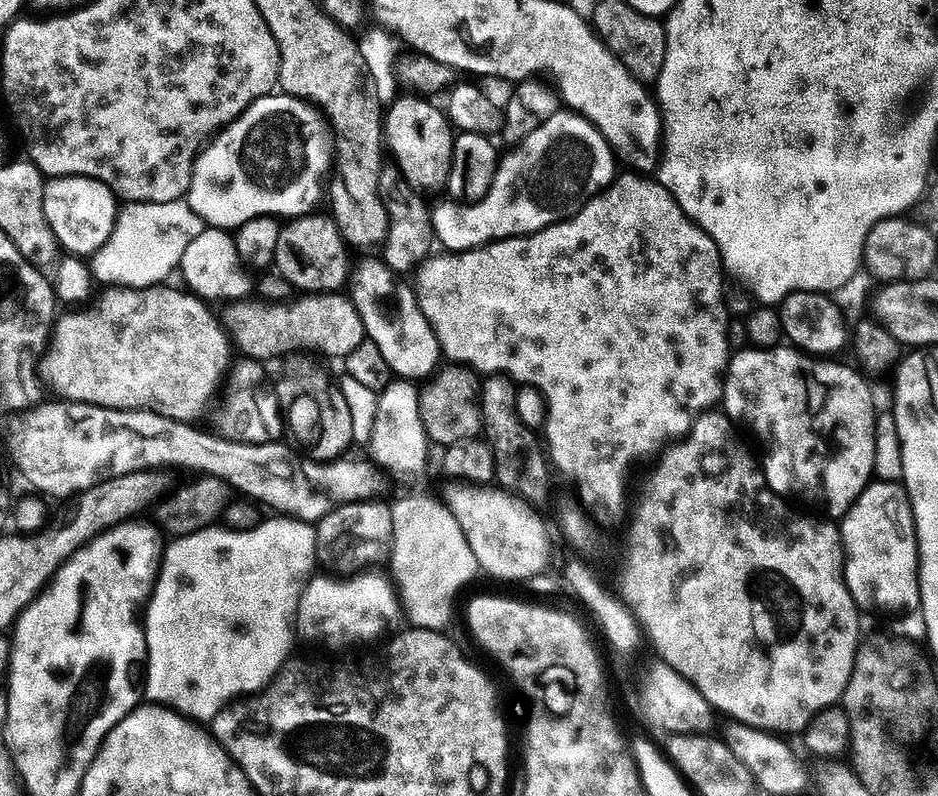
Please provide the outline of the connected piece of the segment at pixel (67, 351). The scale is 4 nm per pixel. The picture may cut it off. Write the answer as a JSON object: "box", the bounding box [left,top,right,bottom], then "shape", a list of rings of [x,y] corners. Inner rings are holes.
{"box":[40,286,230,422],"shape":[[[108,286],[105,291],[93,302],[89,308],[84,308],[81,312],[68,312],[55,317],[51,326],[51,335],[46,341],[43,349],[44,357],[40,360],[40,376],[44,379],[44,384],[52,392],[57,392],[59,399],[64,402],[75,402],[77,404],[97,404],[103,408],[135,408],[137,410],[147,410],[157,412],[166,418],[174,418],[185,422],[193,421],[196,415],[204,408],[204,403],[211,396],[212,391],[217,391],[218,381],[221,379],[220,368],[229,365],[227,360],[230,341],[221,326],[221,323],[212,318],[208,313],[209,306],[201,297],[193,295],[188,290],[179,292],[176,288],[166,288],[167,286],[155,286],[150,288],[126,288]]]}

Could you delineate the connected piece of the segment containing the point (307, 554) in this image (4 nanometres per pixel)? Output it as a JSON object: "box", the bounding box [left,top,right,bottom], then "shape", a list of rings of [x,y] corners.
{"box":[142,514,318,722],"shape":[[[283,514],[272,519],[276,520],[261,519],[259,526],[254,530],[242,530],[241,532],[235,532],[223,526],[200,528],[197,532],[175,537],[167,545],[160,563],[160,574],[157,577],[156,585],[152,588],[152,594],[148,597],[147,605],[142,612],[144,637],[148,646],[146,675],[142,692],[151,703],[165,704],[167,708],[173,708],[175,712],[180,712],[189,720],[211,722],[224,709],[225,704],[243,697],[245,694],[258,692],[261,688],[265,688],[280,671],[285,660],[293,655],[292,643],[295,642],[297,636],[294,631],[298,624],[297,612],[305,588],[314,575],[312,567],[317,567],[318,564],[316,529],[309,521],[289,518]]]}

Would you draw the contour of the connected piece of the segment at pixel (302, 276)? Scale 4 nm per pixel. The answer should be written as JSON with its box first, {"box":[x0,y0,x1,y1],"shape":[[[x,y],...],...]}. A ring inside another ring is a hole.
{"box":[274,214,350,294],"shape":[[[309,214],[289,219],[278,234],[274,268],[293,289],[304,294],[340,292],[350,276],[349,249],[340,234],[340,227],[331,215]]]}

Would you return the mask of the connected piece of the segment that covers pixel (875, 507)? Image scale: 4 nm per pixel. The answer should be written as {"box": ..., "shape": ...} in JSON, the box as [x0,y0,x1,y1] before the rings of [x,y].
{"box":[839,479,920,612],"shape":[[[873,479],[862,490],[862,494],[850,506],[850,510],[839,521],[840,539],[844,542],[844,581],[846,582],[854,602],[861,609],[881,608],[884,612],[900,612],[903,608],[920,607],[920,559],[918,558],[918,546],[916,545],[916,520],[912,517],[912,504],[908,501],[908,492],[904,489],[903,483],[895,480]]]}

